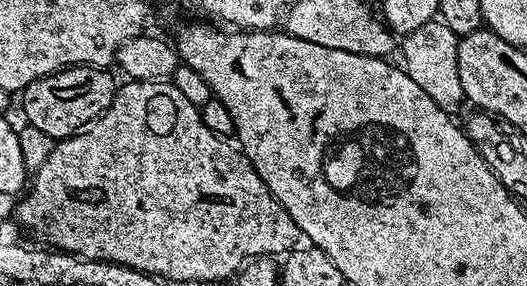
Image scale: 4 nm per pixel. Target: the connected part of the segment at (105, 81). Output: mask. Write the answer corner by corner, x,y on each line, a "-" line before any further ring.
71,65
28,83
20,93
25,124
44,131
44,135
51,139
71,137
73,133
85,129
90,122
97,121
112,103
116,80
110,71
106,67

